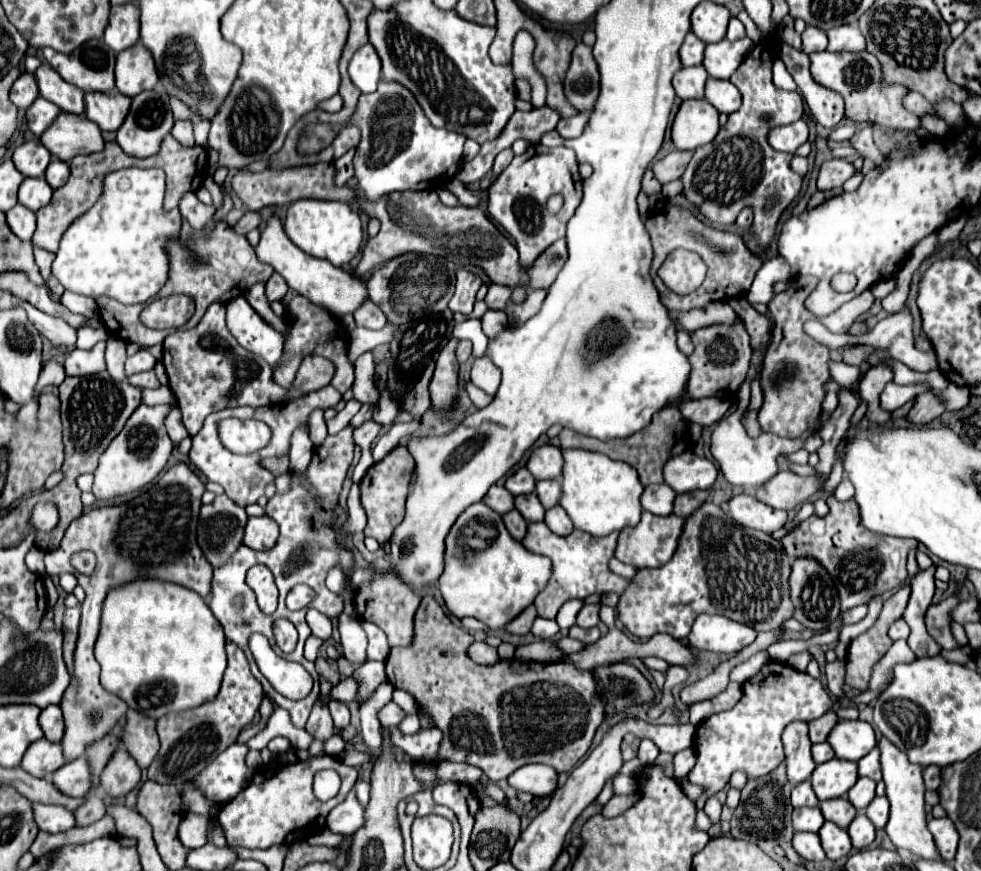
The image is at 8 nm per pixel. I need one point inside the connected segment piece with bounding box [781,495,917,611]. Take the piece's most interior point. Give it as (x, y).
(864, 565)

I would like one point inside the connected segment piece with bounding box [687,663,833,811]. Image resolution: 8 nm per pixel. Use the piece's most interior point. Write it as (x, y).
(747, 738)

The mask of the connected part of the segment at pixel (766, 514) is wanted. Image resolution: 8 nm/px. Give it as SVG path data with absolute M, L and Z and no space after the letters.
M747 493L735 495L729 501L729 515L741 525L765 533L773 533L787 523L787 511L763 505L761 501L757 501L753 495Z

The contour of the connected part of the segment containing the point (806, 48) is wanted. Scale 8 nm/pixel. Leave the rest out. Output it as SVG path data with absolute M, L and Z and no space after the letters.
M807 27L803 33L801 33L801 39L803 39L803 53L815 53L815 51L825 51L827 47L827 35L825 31L817 29L817 27Z

